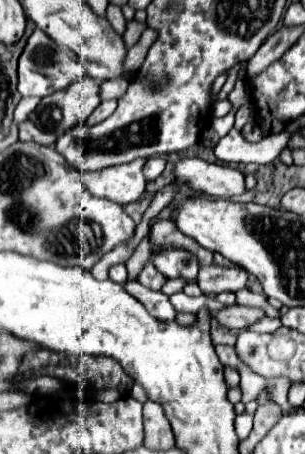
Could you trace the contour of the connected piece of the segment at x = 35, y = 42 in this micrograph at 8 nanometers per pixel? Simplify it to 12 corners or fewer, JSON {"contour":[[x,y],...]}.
{"contour":[[39,28],[19,56],[23,98],[45,98],[85,70]]}

